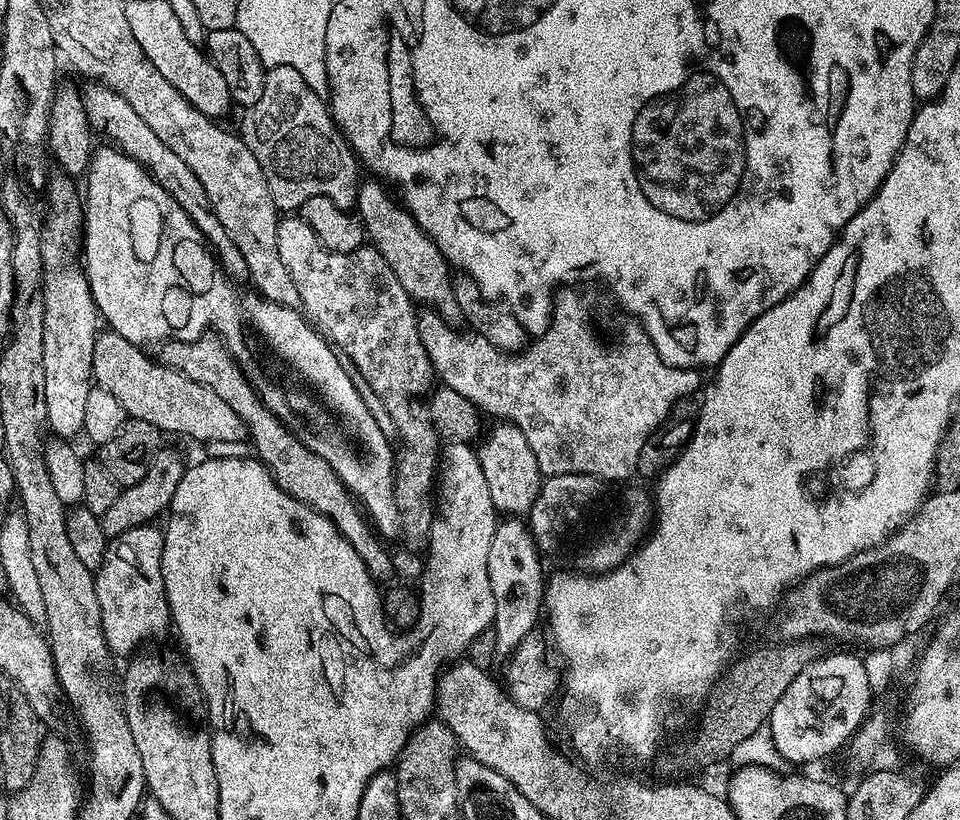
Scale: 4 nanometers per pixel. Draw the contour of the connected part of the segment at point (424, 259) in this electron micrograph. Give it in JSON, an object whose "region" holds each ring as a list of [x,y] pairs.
{"region":[[[365,179],[361,183],[355,206],[355,211],[364,224],[365,233],[370,237],[371,247],[377,248],[382,258],[386,258],[386,266],[394,270],[394,278],[402,282],[402,290],[406,290],[406,294],[412,297],[417,305],[427,305],[429,309],[439,312],[445,320],[455,321],[455,316],[459,317],[461,311],[454,298],[452,289],[454,278],[452,274],[448,274],[450,271],[448,259],[444,257],[442,250],[438,250],[436,242],[422,230],[422,226],[403,203],[397,197],[395,200],[379,179],[371,179]]]}

